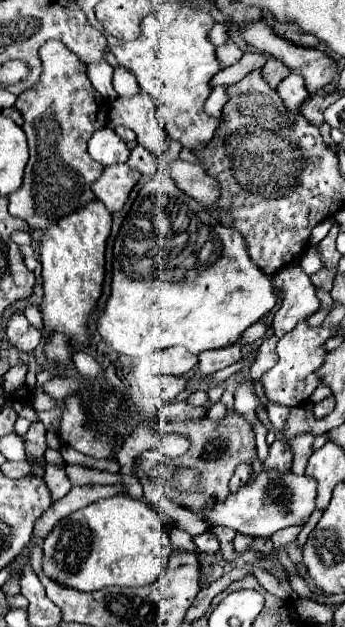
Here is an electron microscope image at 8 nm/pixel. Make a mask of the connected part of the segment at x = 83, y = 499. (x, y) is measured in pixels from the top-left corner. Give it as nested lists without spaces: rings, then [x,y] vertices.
[[[84,485],[84,487],[72,487],[68,495],[64,495],[58,501],[54,501],[54,505],[36,521],[34,537],[46,537],[60,519],[68,517],[76,509],[82,509],[82,507],[86,507],[86,505],[102,499],[102,497],[116,495],[122,489],[124,489],[122,485]]]

